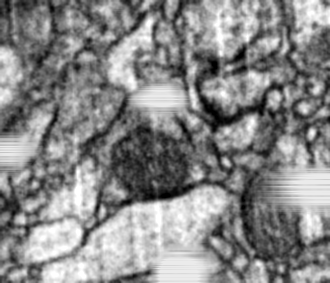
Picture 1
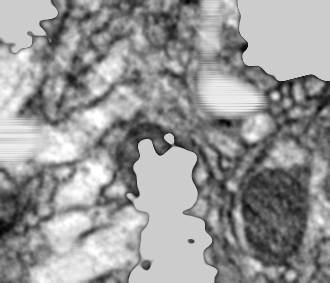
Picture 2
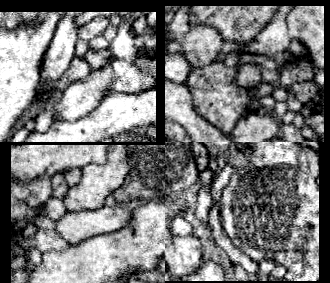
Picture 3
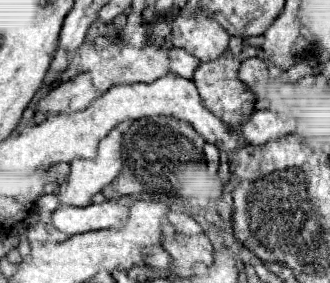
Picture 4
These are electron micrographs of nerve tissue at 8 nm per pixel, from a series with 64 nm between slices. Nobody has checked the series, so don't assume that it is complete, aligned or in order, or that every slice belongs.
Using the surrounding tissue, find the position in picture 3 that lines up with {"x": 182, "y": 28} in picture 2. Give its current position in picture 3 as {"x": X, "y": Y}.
{"x": 176, "y": 33}

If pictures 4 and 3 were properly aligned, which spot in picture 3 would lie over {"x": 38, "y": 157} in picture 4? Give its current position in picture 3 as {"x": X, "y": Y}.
{"x": 48, "y": 160}

